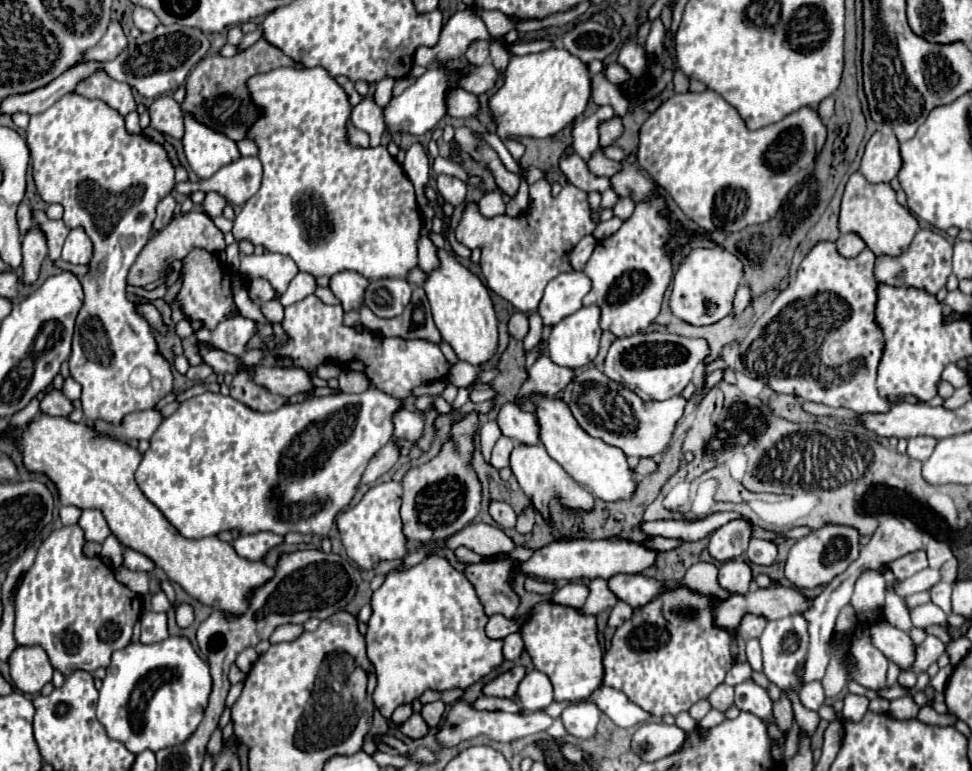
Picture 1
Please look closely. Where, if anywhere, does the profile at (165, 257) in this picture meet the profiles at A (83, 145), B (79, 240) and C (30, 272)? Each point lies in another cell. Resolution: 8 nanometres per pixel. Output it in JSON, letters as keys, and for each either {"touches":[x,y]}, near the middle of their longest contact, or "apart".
{"A":{"touches":[134,260]},"B":"apart","C":"apart"}

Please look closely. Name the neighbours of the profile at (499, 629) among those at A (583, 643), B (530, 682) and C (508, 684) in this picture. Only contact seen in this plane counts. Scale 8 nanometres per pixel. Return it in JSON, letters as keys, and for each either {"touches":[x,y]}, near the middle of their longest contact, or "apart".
{"A":{"touches":[522,623]},"B":"apart","C":"apart"}

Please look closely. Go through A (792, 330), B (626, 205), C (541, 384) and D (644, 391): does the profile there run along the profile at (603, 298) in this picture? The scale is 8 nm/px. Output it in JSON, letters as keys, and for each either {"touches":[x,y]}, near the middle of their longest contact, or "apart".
{"A":"apart","B":{"touches":[632,213]},"C":"apart","D":{"touches":[630,336]}}

